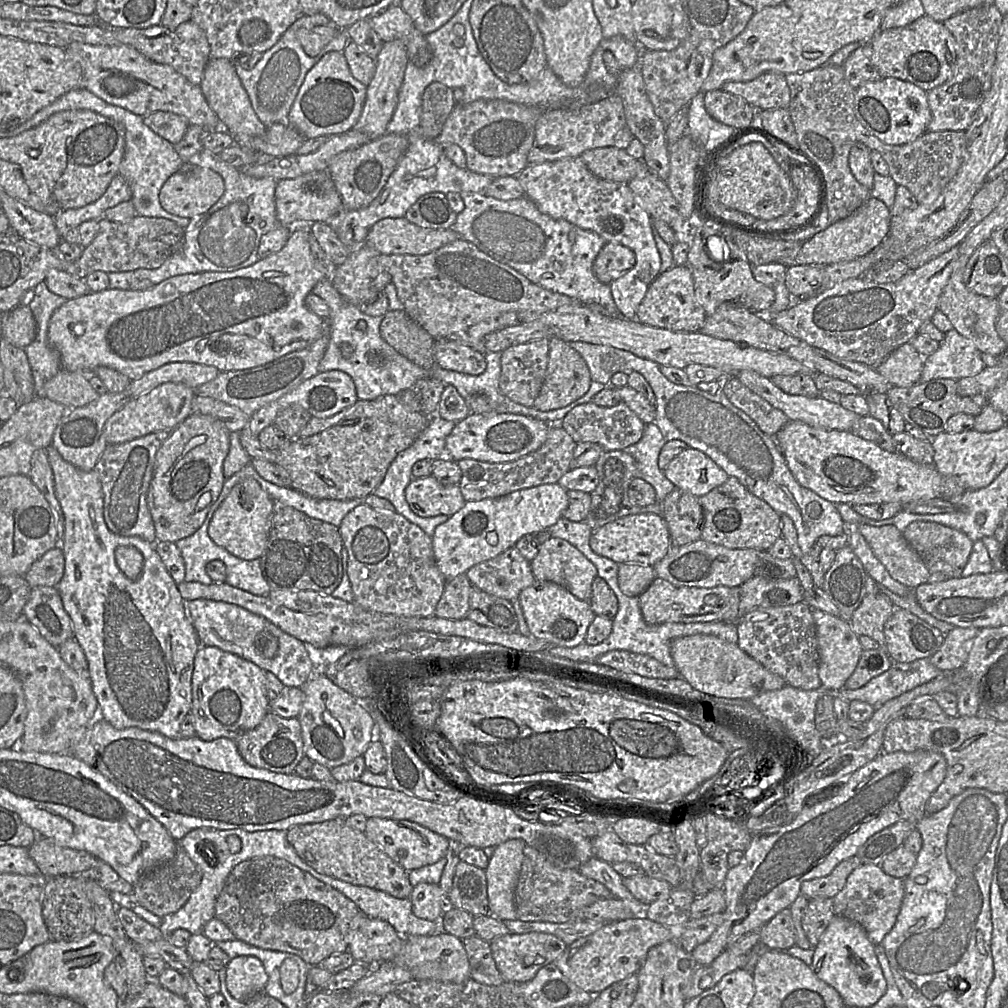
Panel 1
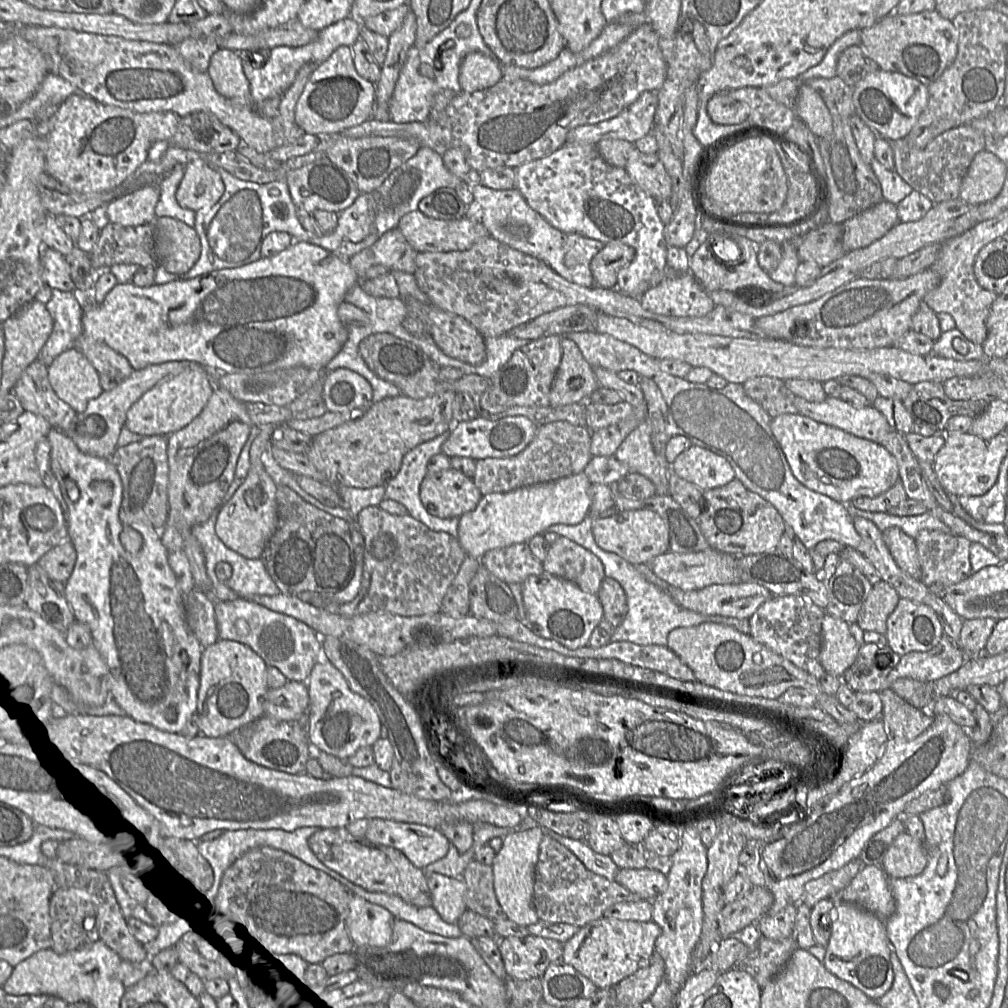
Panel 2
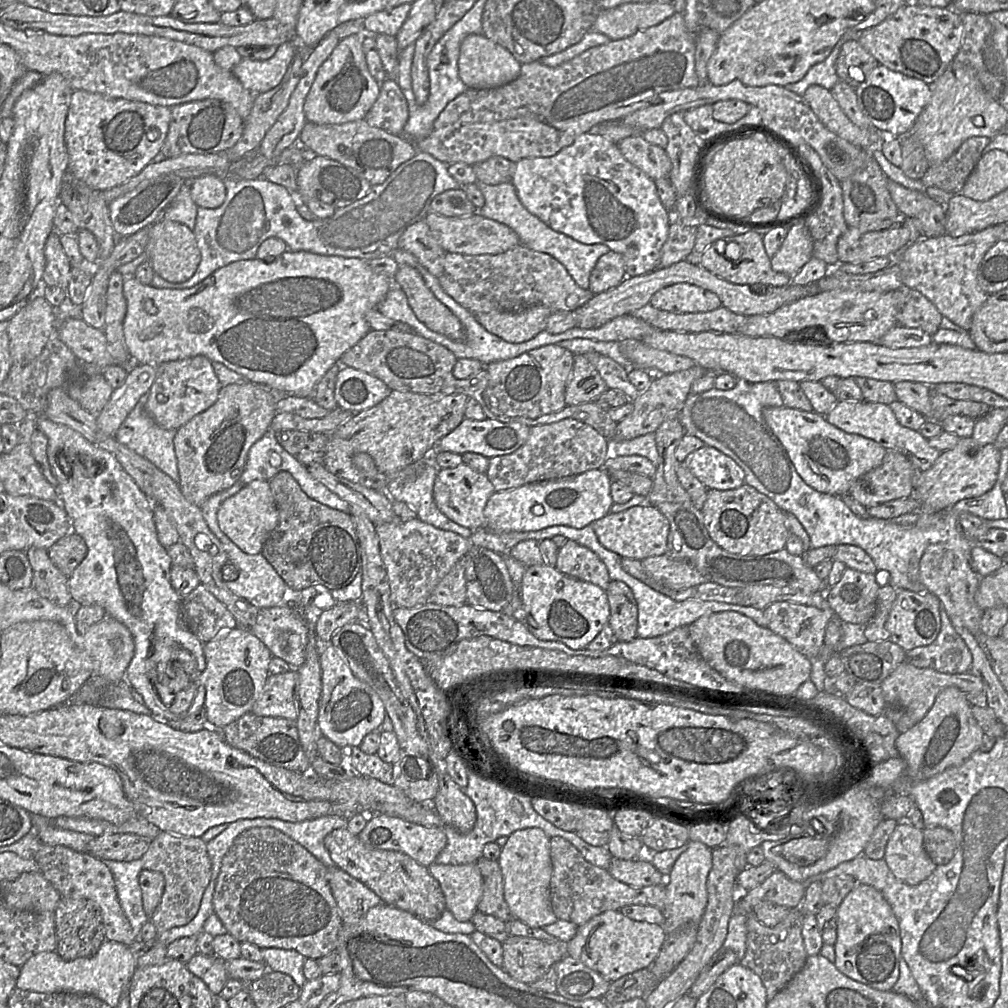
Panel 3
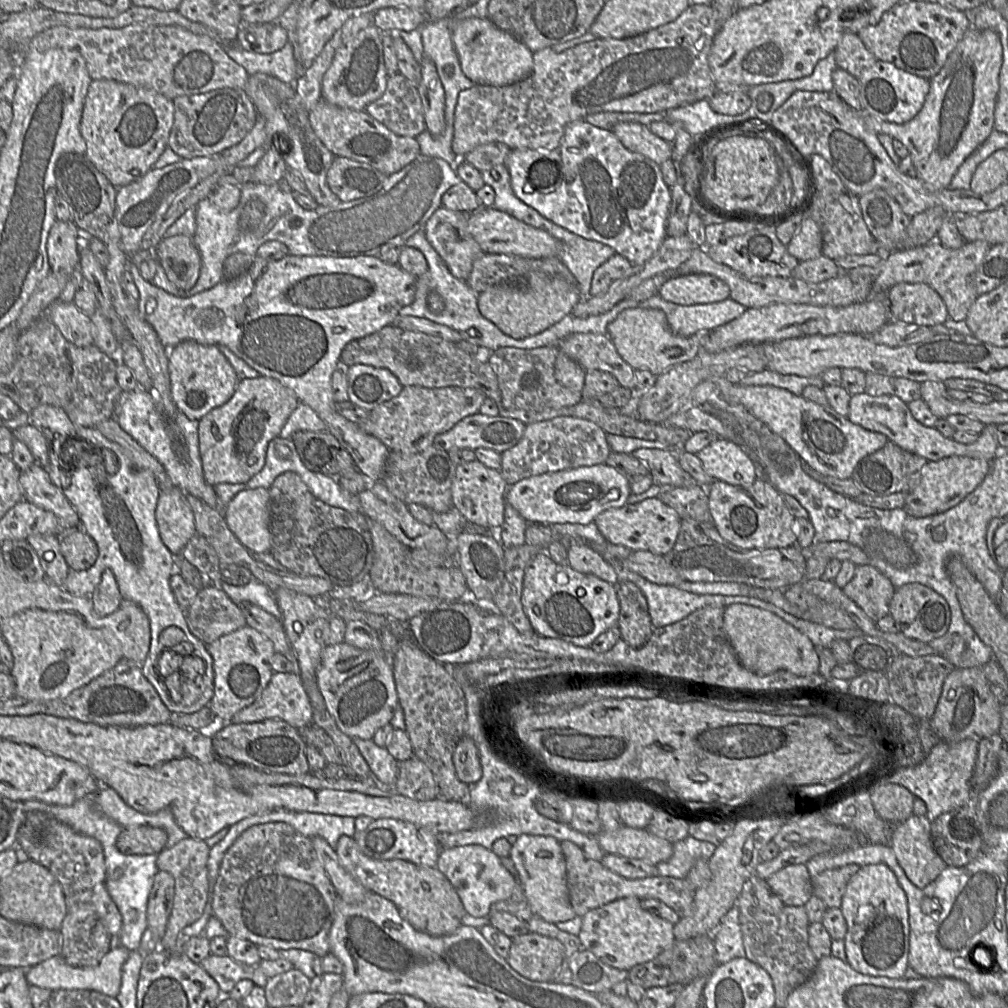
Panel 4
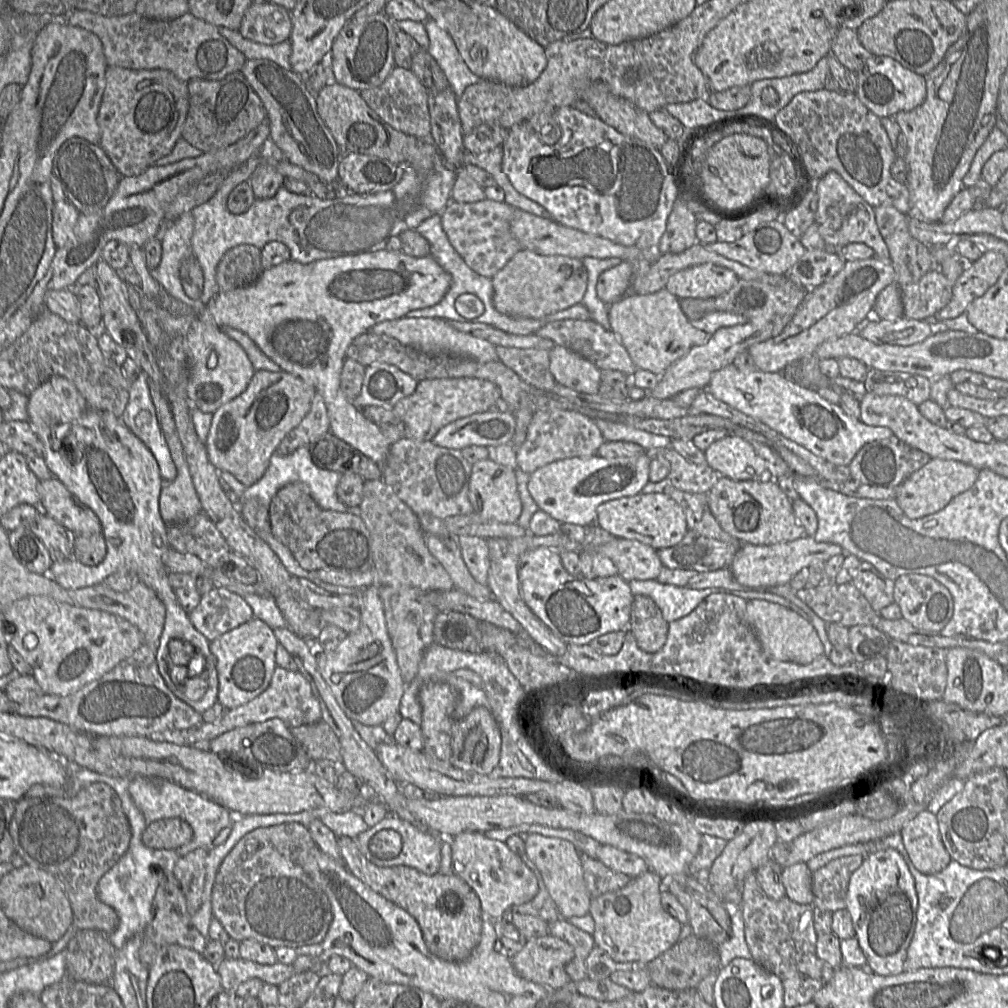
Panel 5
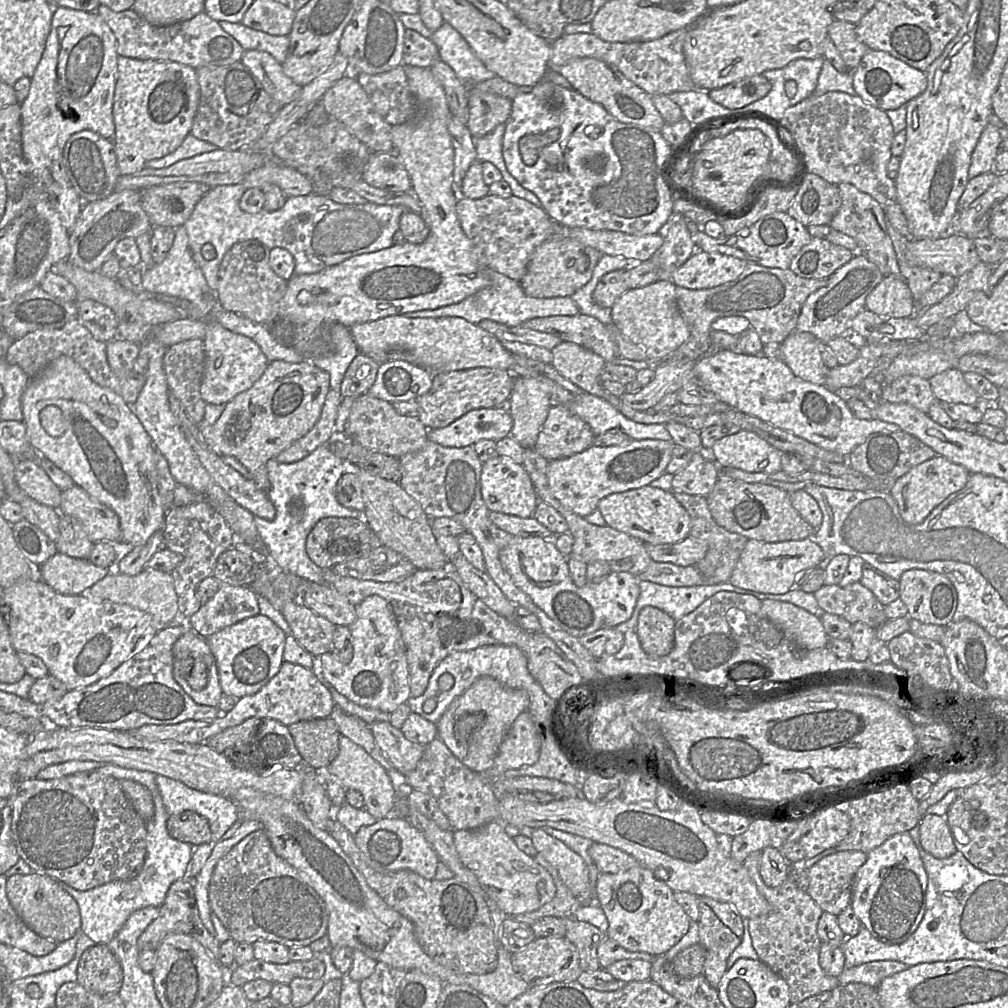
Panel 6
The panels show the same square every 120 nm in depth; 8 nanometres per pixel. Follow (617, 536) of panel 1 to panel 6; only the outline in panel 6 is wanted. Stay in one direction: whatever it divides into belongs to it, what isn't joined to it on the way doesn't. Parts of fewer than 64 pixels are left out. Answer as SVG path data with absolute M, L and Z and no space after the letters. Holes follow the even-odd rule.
M650 485L611 494L598 502L597 509L606 525L652 545L673 544L689 536L691 519L672 492Z

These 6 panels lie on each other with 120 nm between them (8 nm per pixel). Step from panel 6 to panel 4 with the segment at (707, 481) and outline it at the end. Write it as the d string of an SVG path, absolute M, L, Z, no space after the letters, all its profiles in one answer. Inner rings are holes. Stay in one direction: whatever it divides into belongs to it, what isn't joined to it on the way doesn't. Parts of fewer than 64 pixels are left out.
M642 448L635 450L632 455L646 465L656 485L675 487L697 485L695 480L681 468L670 450Z

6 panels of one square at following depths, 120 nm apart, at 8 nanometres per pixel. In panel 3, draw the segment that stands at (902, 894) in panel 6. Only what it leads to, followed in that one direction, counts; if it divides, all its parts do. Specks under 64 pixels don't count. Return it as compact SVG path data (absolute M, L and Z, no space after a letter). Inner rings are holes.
M856 884L837 908L836 968L850 979L879 991L891 991L899 978L899 924L891 906L875 888Z

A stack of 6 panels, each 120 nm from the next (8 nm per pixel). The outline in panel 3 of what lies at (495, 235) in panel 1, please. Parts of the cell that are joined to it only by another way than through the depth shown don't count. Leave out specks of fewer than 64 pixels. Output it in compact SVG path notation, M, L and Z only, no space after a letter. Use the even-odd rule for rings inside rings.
M477 181L476 184L485 198L484 205L477 209L480 215L511 228L518 235L521 245L554 257L566 268L578 286L583 289L589 288L590 274L597 260L610 251L607 245L581 243L572 237L553 230L523 206L512 182L488 185Z

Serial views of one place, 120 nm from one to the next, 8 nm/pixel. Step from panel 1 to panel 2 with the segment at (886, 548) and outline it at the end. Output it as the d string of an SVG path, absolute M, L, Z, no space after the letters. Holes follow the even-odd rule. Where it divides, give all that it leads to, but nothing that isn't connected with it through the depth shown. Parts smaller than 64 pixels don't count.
M898 527L882 531L882 538L898 567L913 578L920 579L921 567L914 538Z

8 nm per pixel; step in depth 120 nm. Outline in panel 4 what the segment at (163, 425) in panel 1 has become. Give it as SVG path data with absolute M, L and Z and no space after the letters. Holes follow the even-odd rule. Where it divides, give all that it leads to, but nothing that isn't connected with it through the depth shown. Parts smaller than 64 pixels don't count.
M187 340L169 350L171 396L179 412L190 420L200 420L233 396L240 379L218 346Z

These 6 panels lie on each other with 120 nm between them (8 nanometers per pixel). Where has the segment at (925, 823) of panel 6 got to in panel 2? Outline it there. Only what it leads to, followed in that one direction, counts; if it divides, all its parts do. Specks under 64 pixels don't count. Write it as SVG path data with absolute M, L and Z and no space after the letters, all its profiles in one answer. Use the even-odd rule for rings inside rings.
M901 832L890 845L882 868L888 877L906 878L921 874L928 862L924 841Z

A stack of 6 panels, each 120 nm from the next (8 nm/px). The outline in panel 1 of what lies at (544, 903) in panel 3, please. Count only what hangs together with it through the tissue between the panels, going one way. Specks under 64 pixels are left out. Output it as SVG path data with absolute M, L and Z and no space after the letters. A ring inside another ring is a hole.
M510 839L496 846L487 867L487 896L492 916L501 920L516 920L514 892L524 859L526 843Z

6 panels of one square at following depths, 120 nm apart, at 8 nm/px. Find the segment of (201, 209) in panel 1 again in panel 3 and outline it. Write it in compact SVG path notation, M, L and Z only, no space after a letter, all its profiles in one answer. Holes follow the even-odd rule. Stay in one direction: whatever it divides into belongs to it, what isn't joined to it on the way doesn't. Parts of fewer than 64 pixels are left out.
M211 174L189 181L189 189L197 207L218 208L226 198L226 189L222 179Z

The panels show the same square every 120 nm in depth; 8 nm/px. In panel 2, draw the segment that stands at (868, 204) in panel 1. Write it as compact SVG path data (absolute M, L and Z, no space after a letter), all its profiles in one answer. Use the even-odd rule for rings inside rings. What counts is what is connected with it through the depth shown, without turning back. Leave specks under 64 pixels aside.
M885 200L842 223L846 252L870 246L899 223L897 205Z

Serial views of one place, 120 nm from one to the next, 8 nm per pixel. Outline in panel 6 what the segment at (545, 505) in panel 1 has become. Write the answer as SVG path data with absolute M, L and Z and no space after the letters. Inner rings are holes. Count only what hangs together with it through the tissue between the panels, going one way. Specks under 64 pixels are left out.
M634 440L610 447L591 446L570 457L549 461L548 486L564 508L585 518L594 512L601 499L647 486L665 473L674 448L672 441L661 440Z

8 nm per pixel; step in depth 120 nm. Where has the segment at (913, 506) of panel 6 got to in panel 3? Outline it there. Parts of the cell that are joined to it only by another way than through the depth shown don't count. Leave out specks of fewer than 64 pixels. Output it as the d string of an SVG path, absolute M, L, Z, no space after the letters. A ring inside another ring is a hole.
M967 437L960 438L954 448L941 452L928 470L915 475L915 489L910 496L921 503L920 513L939 512L963 499L979 497L990 491L997 480L1000 450L994 444L979 444Z

